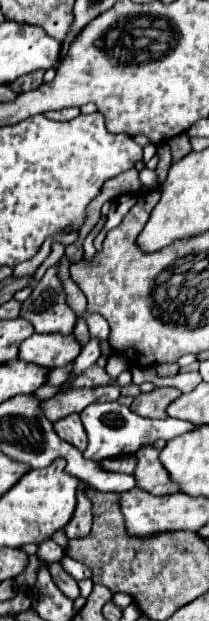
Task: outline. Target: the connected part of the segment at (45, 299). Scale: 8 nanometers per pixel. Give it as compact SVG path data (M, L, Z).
M50 267L36 283L32 295L22 303L20 317L30 321L38 333L72 333L76 315L64 301L64 289L56 267Z

